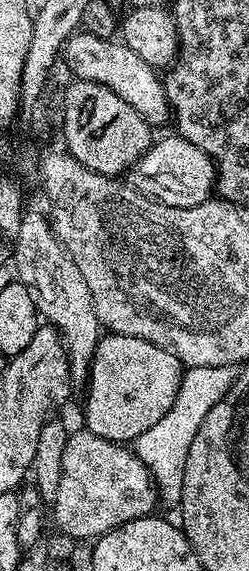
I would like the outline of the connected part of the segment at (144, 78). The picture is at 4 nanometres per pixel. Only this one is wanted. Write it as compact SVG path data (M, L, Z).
M76 32L65 42L63 62L64 58L65 66L73 73L74 79L111 88L111 92L115 92L119 100L131 104L131 108L135 108L135 112L139 112L139 116L143 116L150 127L158 128L165 121L170 121L171 111L162 75L154 66L147 64L147 60L139 60L139 56L135 56L135 52L131 52L131 48L127 48L124 42Z

